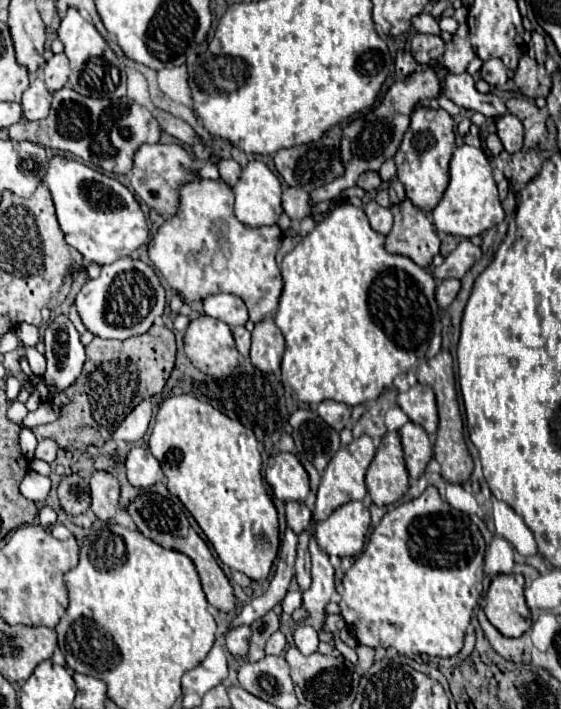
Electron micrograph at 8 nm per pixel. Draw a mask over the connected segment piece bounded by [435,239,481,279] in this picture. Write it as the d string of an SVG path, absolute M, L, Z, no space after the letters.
M463 239L455 247L455 251L451 251L445 257L445 261L435 269L435 277L437 279L449 279L449 277L461 279L479 259L481 259L481 249L475 247L469 239Z

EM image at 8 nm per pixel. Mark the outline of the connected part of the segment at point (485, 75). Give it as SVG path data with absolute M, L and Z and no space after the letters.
M487 59L479 73L481 73L481 79L485 79L491 87L503 85L507 81L507 67L499 59Z

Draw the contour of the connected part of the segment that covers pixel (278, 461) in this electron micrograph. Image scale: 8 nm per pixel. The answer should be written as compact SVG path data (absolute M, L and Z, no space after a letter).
M279 453L269 459L265 479L271 491L281 501L305 503L309 495L309 475L293 453Z

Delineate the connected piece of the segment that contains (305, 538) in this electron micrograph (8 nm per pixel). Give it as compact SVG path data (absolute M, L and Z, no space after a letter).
M307 529L299 535L299 549L297 549L297 557L295 557L295 575L297 575L301 589L309 589L309 585L311 585L311 561L309 561L309 551L307 551L307 543L309 543L311 535L313 535L313 529Z

